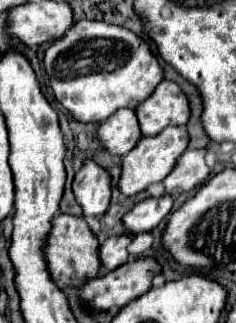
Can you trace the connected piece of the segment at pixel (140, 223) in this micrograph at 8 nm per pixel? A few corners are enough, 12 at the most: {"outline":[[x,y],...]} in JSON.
{"outline":[[172,196],[138,202],[124,218],[130,234],[154,230],[174,204]]}

